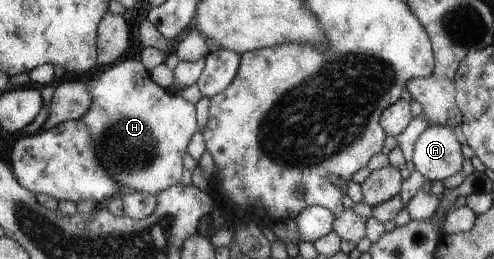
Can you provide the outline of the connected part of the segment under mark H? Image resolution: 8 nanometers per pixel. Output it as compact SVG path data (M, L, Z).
M125 59L111 65L109 69L91 77L84 84L87 93L91 95L91 105L80 119L91 135L91 143L95 143L94 151L99 163L103 163L107 175L111 175L111 179L119 183L120 192L137 191L155 196L159 191L179 183L184 170L182 159L187 143L191 135L198 131L194 104L185 101L181 96L177 97L172 90L153 83L143 64L133 59Z

